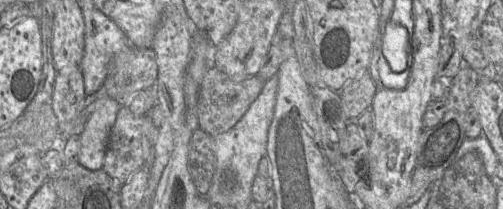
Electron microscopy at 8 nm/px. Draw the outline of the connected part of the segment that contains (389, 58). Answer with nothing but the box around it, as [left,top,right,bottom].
[382,24,409,71]

